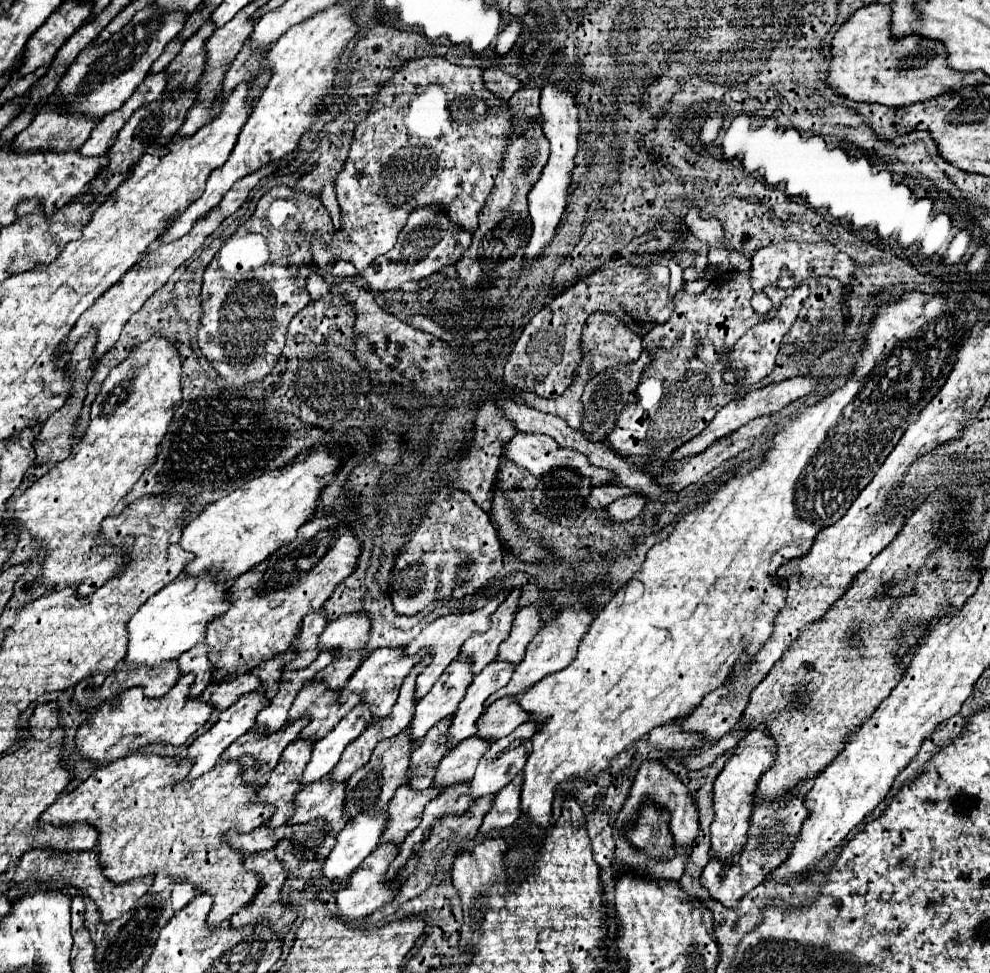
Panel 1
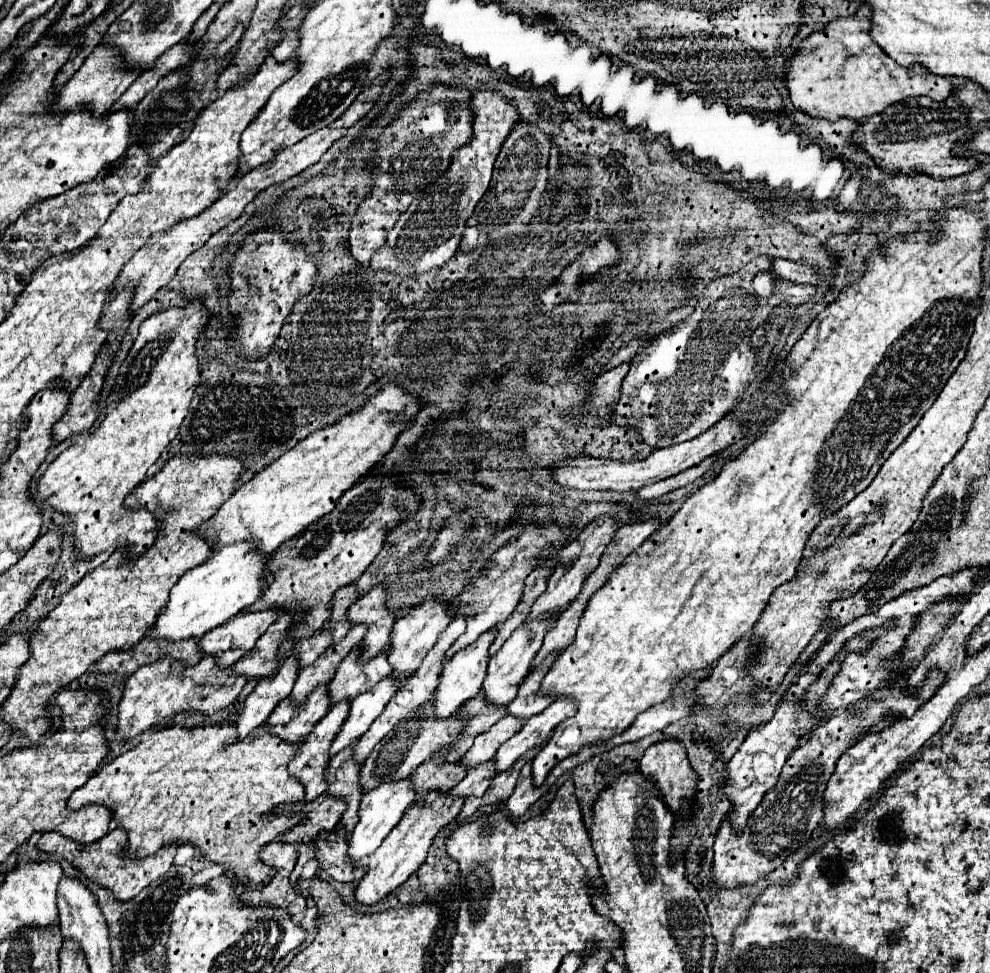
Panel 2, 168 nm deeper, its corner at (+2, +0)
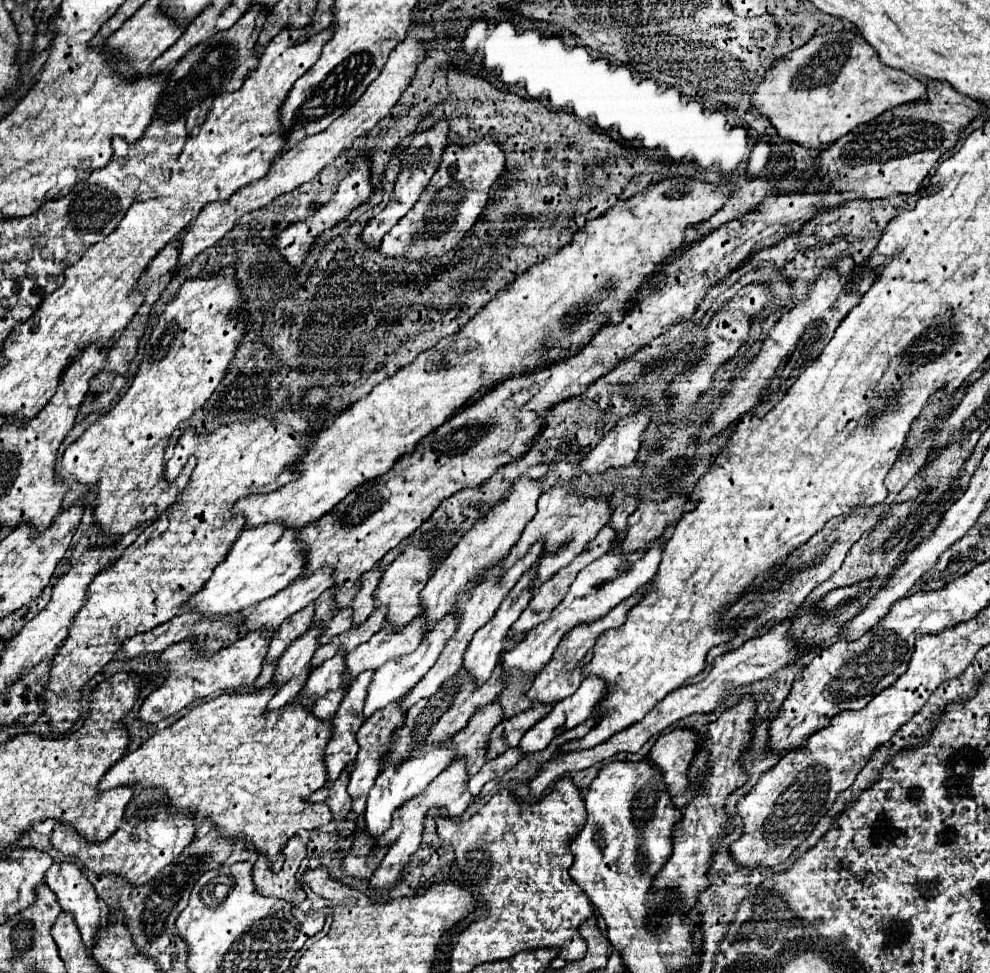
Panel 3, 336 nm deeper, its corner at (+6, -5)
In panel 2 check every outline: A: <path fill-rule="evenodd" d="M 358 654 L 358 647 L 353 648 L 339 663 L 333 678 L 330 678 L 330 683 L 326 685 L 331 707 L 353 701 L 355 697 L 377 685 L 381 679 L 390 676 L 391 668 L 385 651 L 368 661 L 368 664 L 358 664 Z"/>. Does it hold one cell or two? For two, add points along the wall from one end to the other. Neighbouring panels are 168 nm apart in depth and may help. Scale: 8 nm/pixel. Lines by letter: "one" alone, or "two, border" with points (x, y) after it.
A: one

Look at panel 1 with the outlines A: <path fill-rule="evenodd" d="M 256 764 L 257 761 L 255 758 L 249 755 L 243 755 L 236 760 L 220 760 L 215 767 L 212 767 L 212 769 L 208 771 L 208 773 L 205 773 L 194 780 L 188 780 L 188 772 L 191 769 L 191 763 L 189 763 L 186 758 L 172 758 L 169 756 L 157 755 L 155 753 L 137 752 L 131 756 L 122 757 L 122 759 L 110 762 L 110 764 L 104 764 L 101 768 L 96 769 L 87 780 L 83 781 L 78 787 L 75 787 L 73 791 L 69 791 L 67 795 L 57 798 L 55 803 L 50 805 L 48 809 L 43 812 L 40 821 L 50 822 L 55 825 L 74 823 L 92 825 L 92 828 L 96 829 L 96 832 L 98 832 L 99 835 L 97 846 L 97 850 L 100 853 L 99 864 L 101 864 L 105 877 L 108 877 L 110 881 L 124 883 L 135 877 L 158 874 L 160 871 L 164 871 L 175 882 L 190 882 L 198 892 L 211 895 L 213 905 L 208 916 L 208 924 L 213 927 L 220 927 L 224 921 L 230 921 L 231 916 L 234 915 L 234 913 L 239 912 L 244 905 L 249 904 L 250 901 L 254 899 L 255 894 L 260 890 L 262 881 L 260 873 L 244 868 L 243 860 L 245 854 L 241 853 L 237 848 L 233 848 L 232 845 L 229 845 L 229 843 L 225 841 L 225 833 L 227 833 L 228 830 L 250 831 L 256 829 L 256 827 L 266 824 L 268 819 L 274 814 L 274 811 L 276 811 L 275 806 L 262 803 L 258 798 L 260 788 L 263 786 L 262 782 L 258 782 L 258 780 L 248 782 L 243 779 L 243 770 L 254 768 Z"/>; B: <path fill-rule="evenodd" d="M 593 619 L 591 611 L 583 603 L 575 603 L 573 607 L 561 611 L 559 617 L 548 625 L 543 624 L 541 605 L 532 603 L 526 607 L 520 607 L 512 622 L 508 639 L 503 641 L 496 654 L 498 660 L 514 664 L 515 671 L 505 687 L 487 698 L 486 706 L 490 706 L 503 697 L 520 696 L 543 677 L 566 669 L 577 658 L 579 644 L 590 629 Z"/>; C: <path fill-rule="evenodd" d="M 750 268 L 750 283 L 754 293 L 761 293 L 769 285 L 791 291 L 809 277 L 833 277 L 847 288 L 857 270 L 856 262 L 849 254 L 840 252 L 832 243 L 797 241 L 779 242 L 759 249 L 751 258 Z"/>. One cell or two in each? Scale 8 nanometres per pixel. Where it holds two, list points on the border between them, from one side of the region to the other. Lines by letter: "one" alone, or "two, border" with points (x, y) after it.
A: one
B: two, border (544, 625), (528, 643), (524, 656), (515, 665)
C: one

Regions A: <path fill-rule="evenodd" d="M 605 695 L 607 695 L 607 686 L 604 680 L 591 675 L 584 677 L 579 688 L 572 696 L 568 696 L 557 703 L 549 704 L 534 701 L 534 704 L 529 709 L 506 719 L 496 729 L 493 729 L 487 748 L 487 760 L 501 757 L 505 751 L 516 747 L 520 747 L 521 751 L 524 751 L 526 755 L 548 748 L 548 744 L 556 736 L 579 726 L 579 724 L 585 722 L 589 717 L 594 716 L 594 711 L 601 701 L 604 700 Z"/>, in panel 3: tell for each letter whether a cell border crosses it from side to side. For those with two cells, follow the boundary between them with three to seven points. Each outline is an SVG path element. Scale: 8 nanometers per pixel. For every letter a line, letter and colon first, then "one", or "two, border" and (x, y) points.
A: two, border (555, 703), (523, 735), (518, 746)

